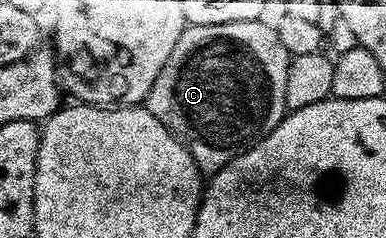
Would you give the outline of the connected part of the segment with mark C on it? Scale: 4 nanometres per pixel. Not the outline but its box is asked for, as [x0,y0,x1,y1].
[147,20,290,175]

